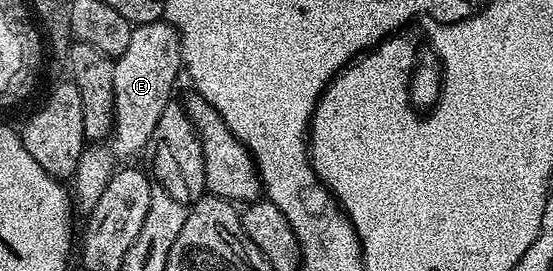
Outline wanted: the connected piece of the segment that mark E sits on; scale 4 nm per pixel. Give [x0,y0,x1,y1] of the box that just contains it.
[74,19,182,214]

